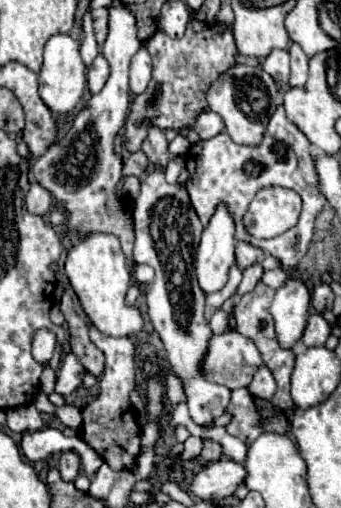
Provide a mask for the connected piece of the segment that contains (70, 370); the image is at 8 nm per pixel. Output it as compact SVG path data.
M70 352L62 364L62 368L56 372L56 392L62 396L70 396L82 386L82 376L84 376L84 366L78 362L78 358Z

